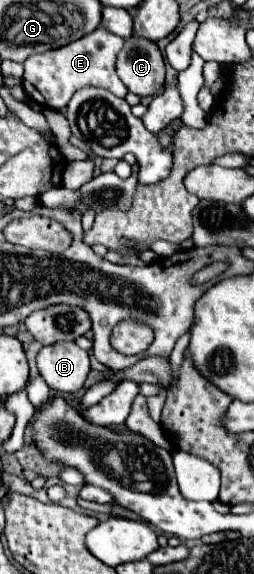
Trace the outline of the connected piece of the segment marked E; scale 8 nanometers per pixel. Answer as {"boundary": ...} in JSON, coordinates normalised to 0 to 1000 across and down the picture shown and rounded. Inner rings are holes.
{"boundary":[[[390,47],[366,57],[256,78],[232,85],[209,85],[201,92],[154,92],[106,99],[91,110],[98,131],[91,131],[91,155],[106,169],[161,186],[193,190],[248,190],[280,166],[319,152],[406,152],[469,169],[500,166],[500,152],[476,145],[476,138],[453,127],[453,103],[469,85],[492,78],[492,68],[469,61],[429,57],[421,51]]]}

